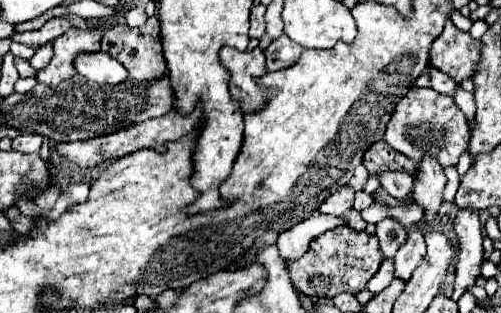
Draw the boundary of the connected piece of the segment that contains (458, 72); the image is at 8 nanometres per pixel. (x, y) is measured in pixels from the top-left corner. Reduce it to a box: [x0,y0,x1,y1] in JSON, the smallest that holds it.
[430,19,482,83]

